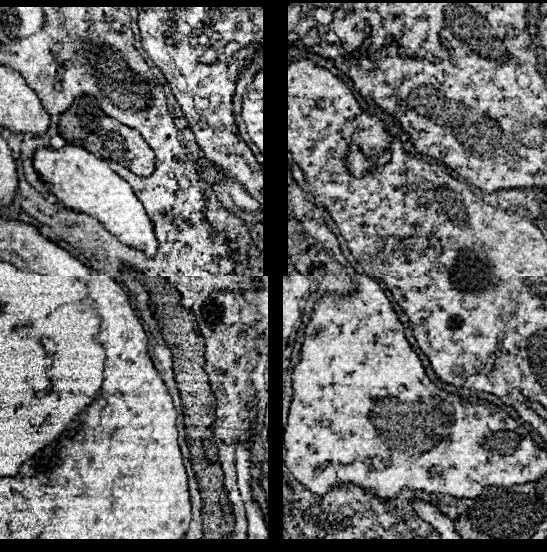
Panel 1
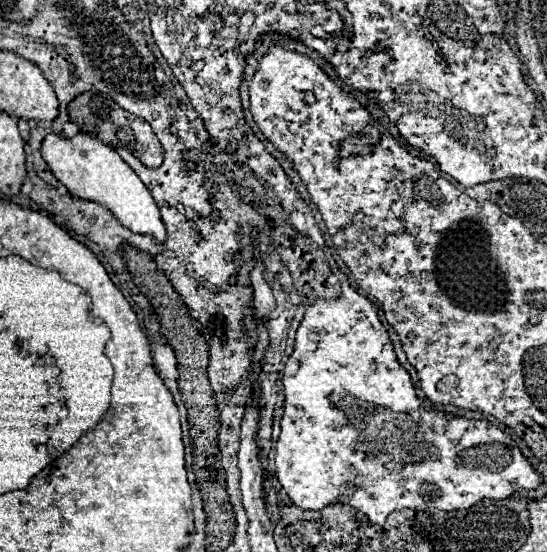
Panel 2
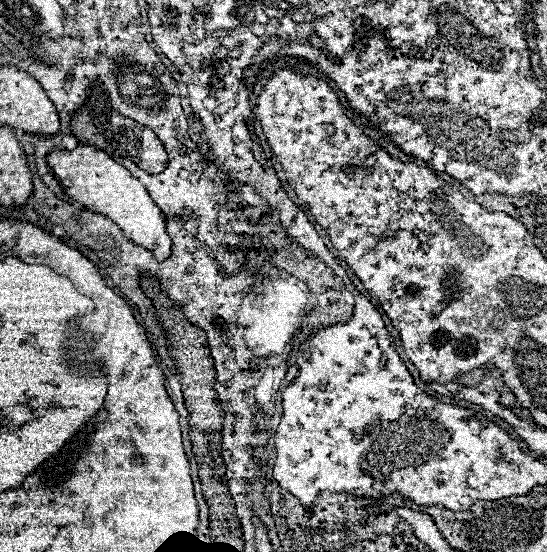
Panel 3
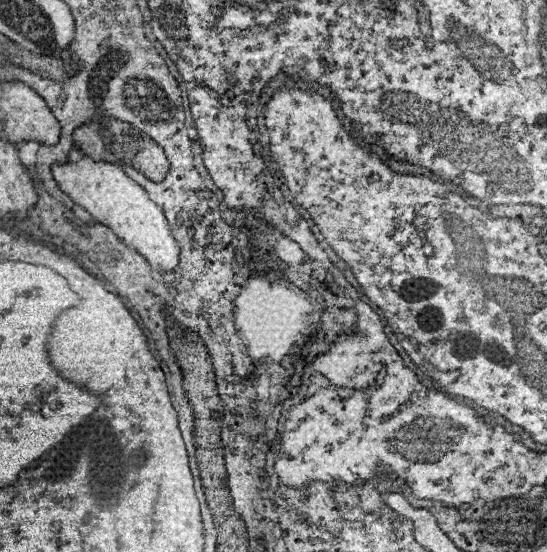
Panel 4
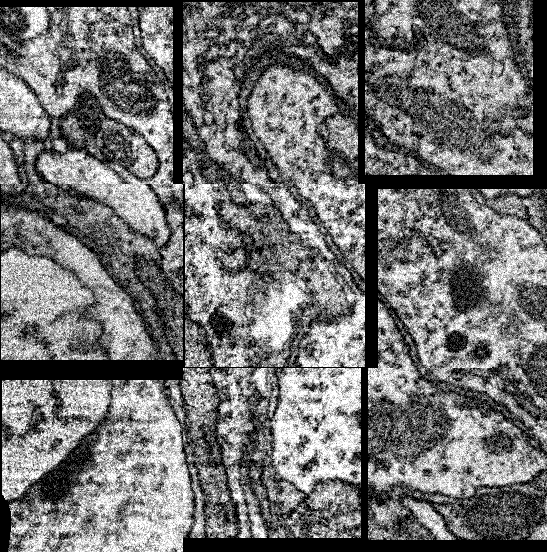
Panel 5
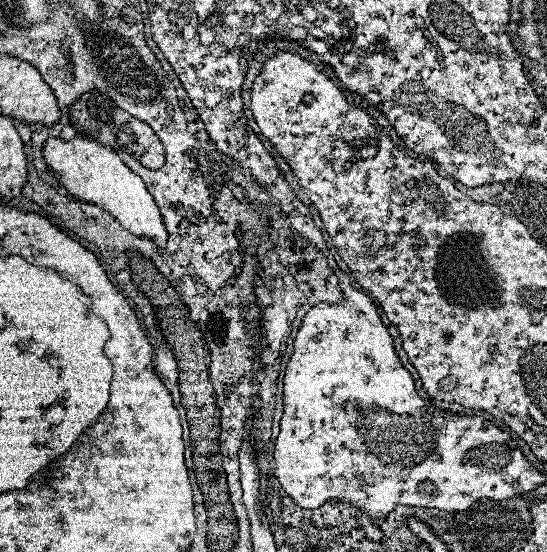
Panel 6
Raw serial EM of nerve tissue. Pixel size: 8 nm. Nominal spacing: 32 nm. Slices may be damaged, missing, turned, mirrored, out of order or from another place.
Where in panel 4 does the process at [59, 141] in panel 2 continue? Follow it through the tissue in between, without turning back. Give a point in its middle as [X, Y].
[110, 197]

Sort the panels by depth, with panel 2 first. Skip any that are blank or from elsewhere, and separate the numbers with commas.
2, 6, 1, 5, 3, 4

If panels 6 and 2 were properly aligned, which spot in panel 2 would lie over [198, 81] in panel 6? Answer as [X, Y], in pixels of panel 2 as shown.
[198, 81]

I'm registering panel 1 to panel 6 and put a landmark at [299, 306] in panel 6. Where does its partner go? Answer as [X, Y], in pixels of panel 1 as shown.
[308, 292]

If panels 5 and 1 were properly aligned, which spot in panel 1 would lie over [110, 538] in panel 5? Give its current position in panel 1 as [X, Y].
[102, 513]

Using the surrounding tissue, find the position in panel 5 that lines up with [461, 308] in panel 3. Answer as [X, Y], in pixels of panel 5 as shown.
[474, 313]

